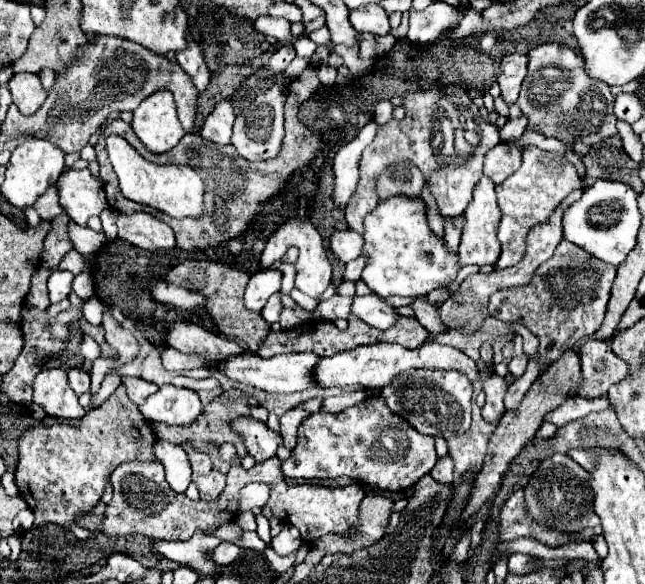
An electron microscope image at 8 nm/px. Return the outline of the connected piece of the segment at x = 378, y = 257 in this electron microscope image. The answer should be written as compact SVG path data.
M386 199L364 221L364 251L368 263L362 281L380 297L426 297L430 291L452 285L460 267L456 253L448 251L444 239L438 239L426 221L426 209L420 199Z

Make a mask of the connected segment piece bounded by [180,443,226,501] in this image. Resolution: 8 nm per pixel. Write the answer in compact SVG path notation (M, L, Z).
M182 443L184 451L188 453L188 461L192 467L192 481L198 485L200 499L202 501L214 501L218 495L222 495L224 485L226 485L226 475L216 471L212 467L212 461L206 453L198 451L192 447L192 443Z

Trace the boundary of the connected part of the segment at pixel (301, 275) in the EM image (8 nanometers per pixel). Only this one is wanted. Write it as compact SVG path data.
M290 219L286 221L266 243L264 251L262 251L262 257L260 257L260 269L270 269L276 261L282 261L286 251L290 247L298 247L298 259L294 263L296 267L296 289L300 289L302 293L310 295L310 297L320 297L328 285L330 285L330 275L332 275L332 267L330 267L330 261L326 257L326 249L324 249L324 241L320 237L320 233L312 227L310 221L304 221L304 219Z

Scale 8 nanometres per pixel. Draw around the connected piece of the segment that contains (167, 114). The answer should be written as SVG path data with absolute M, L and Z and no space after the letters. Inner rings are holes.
M170 91L144 99L134 111L132 129L150 153L166 153L184 137Z

